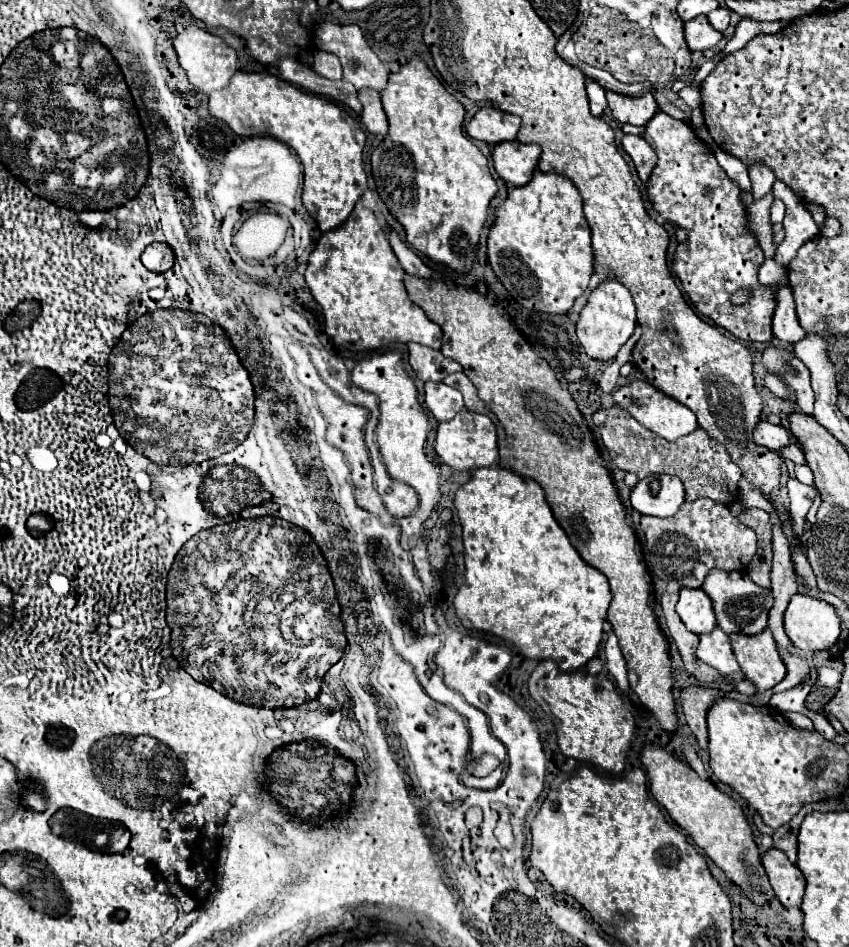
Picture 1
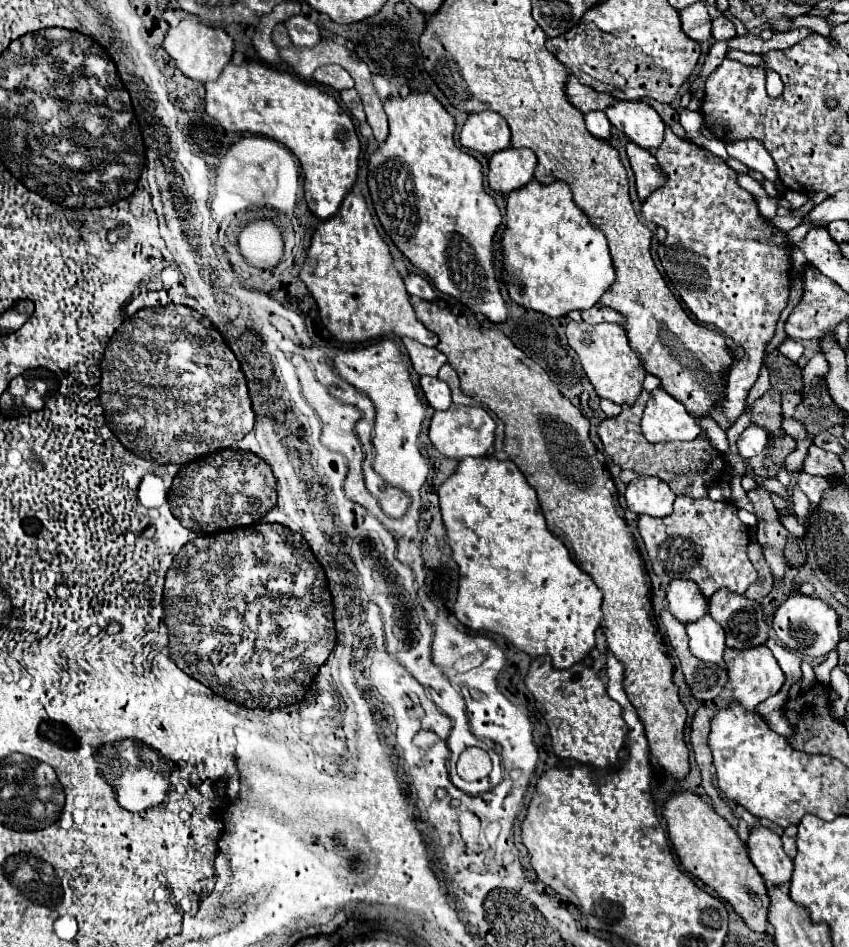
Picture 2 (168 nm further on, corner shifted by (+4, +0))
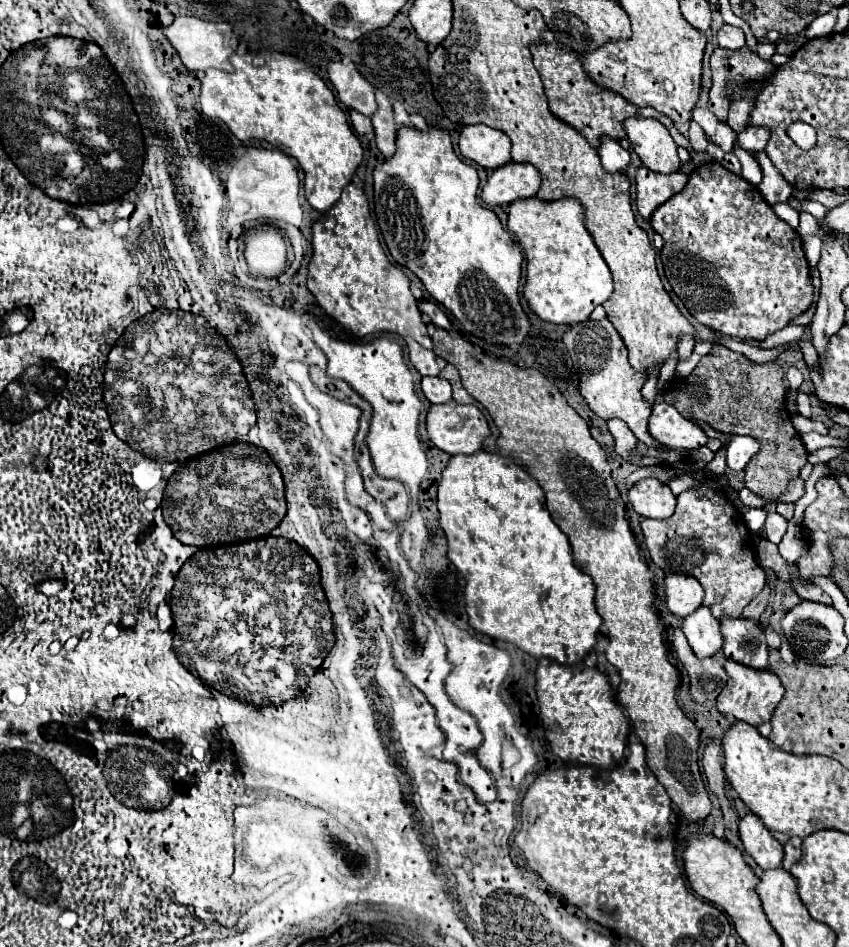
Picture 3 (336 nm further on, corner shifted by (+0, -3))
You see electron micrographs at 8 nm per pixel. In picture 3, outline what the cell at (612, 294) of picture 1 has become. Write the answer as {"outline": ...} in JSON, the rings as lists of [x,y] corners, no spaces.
{"outline":[[[604,318],[600,322],[586,320],[580,324],[574,324],[564,332],[562,340],[564,340],[572,360],[578,366],[580,394],[584,396],[584,400],[588,402],[592,412],[604,420],[614,418],[614,416],[622,418],[640,442],[644,442],[646,446],[662,448],[662,444],[652,440],[652,436],[648,432],[648,418],[650,418],[652,406],[648,402],[644,402],[644,398],[640,394],[648,376],[642,372],[636,372],[630,366],[628,350],[620,338],[620,334],[612,326],[612,322],[608,318]]]}

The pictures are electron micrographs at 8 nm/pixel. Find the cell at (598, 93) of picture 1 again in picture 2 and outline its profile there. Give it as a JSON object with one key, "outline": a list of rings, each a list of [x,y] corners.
{"outline":[[[590,111],[590,113],[586,113],[586,129],[594,137],[598,137],[602,141],[610,141],[610,129],[612,129],[612,125],[610,125],[608,117],[602,111]]]}

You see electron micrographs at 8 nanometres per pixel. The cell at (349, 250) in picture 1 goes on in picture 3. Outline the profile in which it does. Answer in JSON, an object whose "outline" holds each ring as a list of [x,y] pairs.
{"outline":[[[348,184],[336,206],[322,214],[312,232],[314,256],[308,266],[308,290],[330,318],[360,338],[378,332],[396,332],[414,338],[428,350],[434,348],[418,302],[410,292],[410,280],[382,250],[366,194],[360,188]]]}

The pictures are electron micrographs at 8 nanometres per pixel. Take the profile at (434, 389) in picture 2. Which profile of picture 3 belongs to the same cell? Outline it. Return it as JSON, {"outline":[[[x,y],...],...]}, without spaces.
{"outline":[[[440,376],[422,378],[422,392],[430,400],[430,404],[448,404],[452,400],[452,386]]]}

